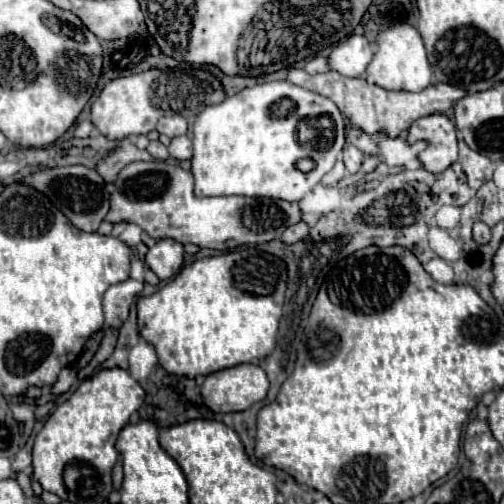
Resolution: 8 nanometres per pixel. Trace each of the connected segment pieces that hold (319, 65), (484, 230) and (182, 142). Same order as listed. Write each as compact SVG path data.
M312 57L310 61L306 61L306 65L304 65L304 71L308 71L310 75L314 75L314 73L324 73L324 71L328 71L330 67L328 67L328 63L326 63L326 59L324 57Z
M482 221L474 223L474 241L480 245L486 245L490 241L490 227Z
M186 135L174 137L172 143L168 145L168 151L170 151L170 157L174 157L174 159L190 159L192 157L192 141Z

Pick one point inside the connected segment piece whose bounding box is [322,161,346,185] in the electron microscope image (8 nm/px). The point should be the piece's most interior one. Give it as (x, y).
(339, 171)

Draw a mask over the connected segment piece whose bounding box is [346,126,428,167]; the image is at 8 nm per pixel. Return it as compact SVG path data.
M351 126L347 129L346 141L358 147L362 153L384 159L384 163L390 167L404 167L408 161L416 159L418 153L428 147L426 141L410 143L402 135L392 137L392 135L386 135L384 131L368 135L366 131Z

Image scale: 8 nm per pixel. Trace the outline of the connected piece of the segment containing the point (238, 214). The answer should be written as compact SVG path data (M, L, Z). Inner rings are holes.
M134 161L128 163L112 183L110 211L104 221L134 223L142 227L152 239L176 239L178 243L194 243L228 251L250 243L268 243L280 239L284 229L302 219L298 203L282 199L254 199L254 197L196 197L194 177L180 165L164 161Z

